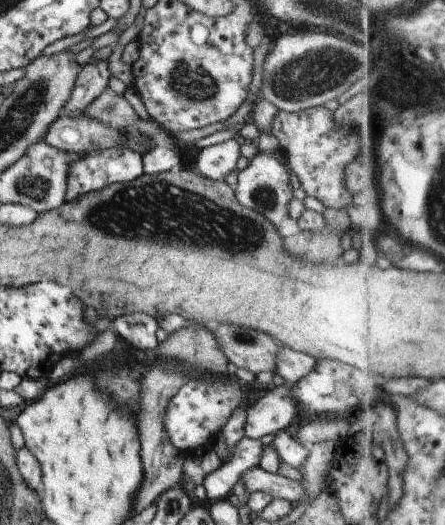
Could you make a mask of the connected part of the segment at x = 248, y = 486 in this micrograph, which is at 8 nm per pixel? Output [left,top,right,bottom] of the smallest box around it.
[240,467,304,503]

